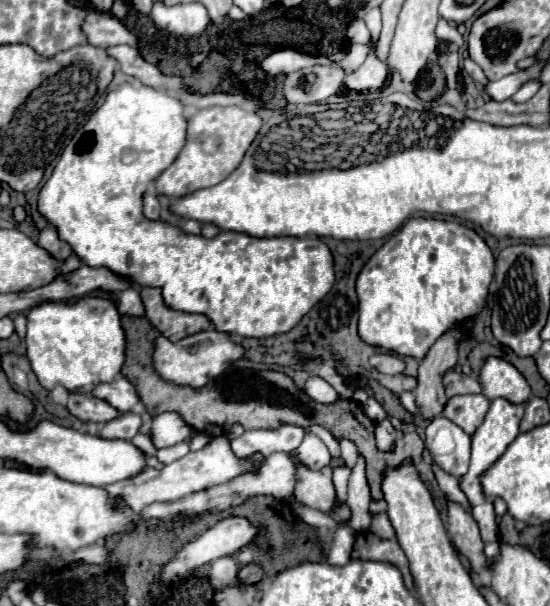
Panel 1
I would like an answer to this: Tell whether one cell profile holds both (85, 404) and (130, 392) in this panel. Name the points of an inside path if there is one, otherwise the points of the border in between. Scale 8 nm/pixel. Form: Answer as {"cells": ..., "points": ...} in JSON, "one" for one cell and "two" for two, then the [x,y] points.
{"cells":"two","points":[[92,394],[92,397],[108,402],[112,407],[121,411],[121,414]]}

